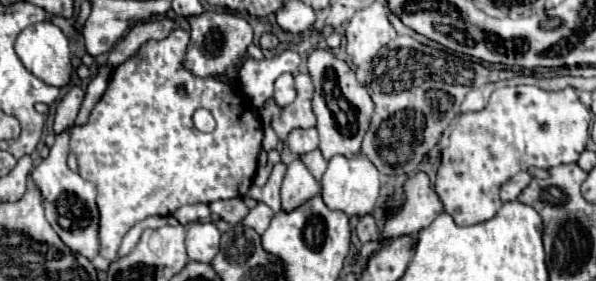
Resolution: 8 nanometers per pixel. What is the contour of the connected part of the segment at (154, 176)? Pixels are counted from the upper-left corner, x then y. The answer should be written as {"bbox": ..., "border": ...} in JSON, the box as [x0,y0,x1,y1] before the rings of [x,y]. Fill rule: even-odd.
{"bbox":[69,29,263,261],"border":[[[173,29],[165,39],[161,41],[147,41],[145,45],[139,47],[139,51],[129,57],[125,63],[117,65],[113,69],[113,75],[111,75],[111,81],[103,93],[103,97],[97,101],[97,105],[91,109],[91,115],[87,119],[85,125],[77,125],[77,127],[71,127],[69,129],[69,147],[71,151],[75,153],[77,157],[77,163],[79,163],[79,175],[91,183],[97,185],[97,207],[99,207],[99,213],[101,213],[101,219],[99,219],[99,239],[101,239],[101,255],[107,259],[107,261],[115,261],[117,257],[117,251],[119,251],[119,245],[121,245],[121,239],[125,237],[125,233],[139,221],[147,219],[147,217],[153,217],[153,215],[173,215],[181,205],[195,205],[195,203],[211,203],[211,201],[217,201],[217,199],[233,199],[233,197],[243,197],[247,195],[251,183],[253,183],[253,177],[255,177],[255,171],[257,171],[257,155],[261,151],[261,141],[263,141],[263,125],[261,125],[261,119],[259,119],[259,111],[243,97],[241,89],[237,87],[237,81],[239,81],[239,67],[243,65],[245,59],[237,61],[235,67],[229,69],[227,77],[221,79],[221,77],[197,77],[193,75],[189,69],[185,69],[185,51],[187,51],[187,45],[189,45],[189,33],[185,29]],[[197,109],[209,109],[215,117],[215,129],[213,133],[201,133],[195,125],[193,125],[193,113]]]}

